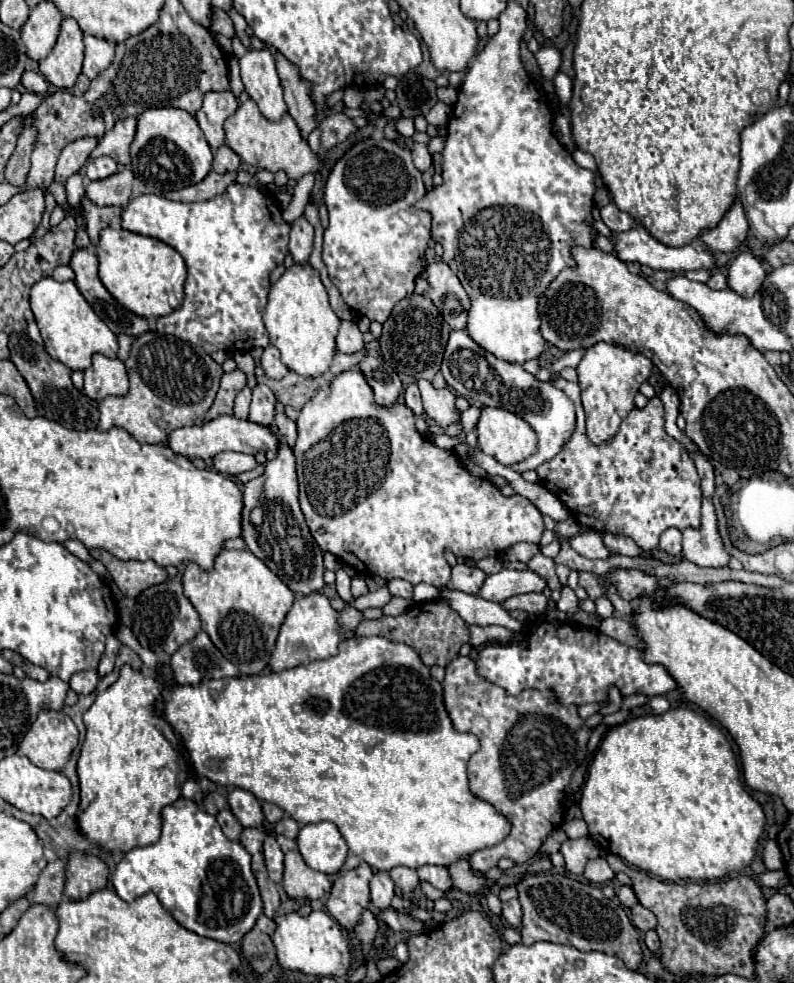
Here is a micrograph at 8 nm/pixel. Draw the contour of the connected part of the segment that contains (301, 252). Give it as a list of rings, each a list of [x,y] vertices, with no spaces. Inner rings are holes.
[[[306,217],[296,219],[290,229],[290,253],[294,263],[308,263],[308,255],[312,251],[312,239],[314,239],[314,227],[306,221]]]

